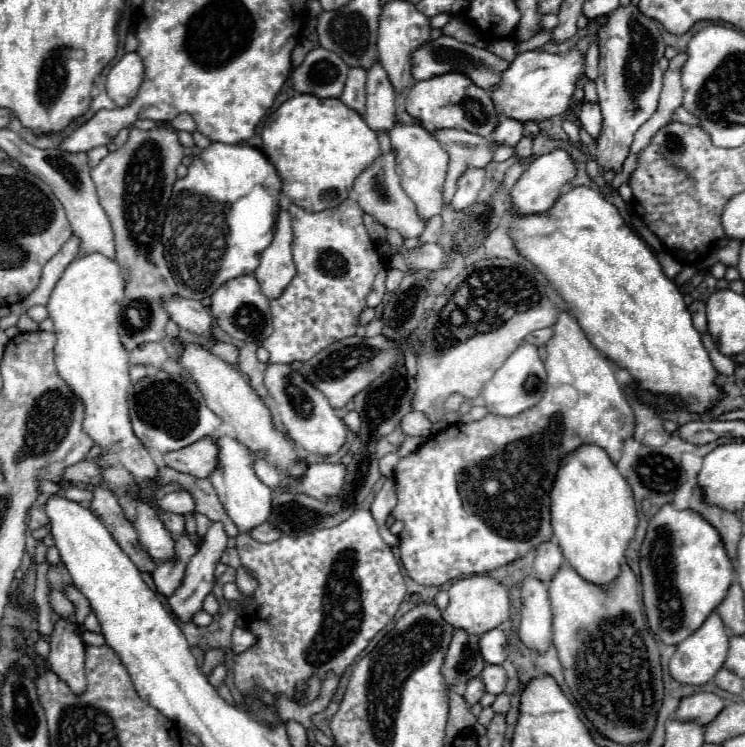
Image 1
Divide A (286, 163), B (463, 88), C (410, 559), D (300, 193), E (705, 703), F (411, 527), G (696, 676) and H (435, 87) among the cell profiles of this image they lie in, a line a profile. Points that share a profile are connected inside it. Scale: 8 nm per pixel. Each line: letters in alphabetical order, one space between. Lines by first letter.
A D
B H
C F
E
G

